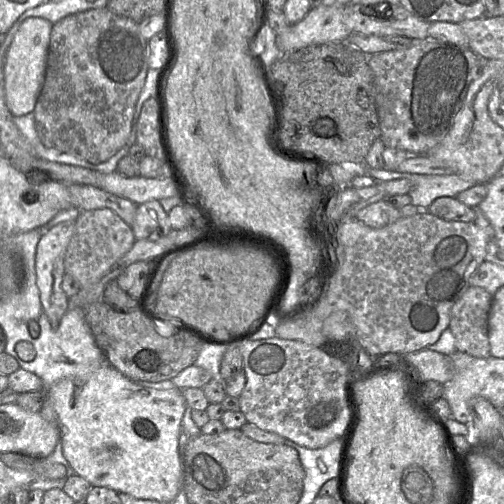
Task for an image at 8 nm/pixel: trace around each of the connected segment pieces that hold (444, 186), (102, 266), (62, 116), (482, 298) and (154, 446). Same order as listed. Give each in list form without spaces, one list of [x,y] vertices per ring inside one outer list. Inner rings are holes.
[[[368,169],[368,173],[377,182],[405,178],[411,182],[411,204],[428,208],[440,197],[456,197],[460,192],[472,187],[475,183],[459,175],[416,174],[388,171],[385,169]]]
[[[108,208],[81,211],[68,244],[64,266],[65,273],[78,280],[81,288],[91,287],[106,275],[132,248],[136,239],[130,225]]]
[[[108,7],[71,14],[53,24],[46,61],[45,79],[34,109],[35,128],[40,142],[47,148],[82,158],[92,164],[99,164],[110,159],[129,139],[135,106],[149,68],[148,53],[148,41],[141,34],[139,23],[113,13]]]
[[[470,285],[451,309],[448,329],[455,339],[456,351],[477,358],[491,356],[488,338],[488,316],[492,295]]]
[[[109,364],[88,379],[61,379],[45,391],[54,406],[64,457],[75,474],[91,486],[110,488],[137,499],[169,503],[177,497],[182,487],[179,438],[187,408],[181,389],[156,390],[142,386]]]

